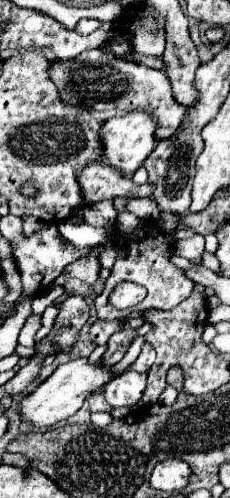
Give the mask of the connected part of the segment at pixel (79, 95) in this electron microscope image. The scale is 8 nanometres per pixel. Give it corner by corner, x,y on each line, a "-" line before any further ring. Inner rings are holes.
99,50
83,52
81,56
73,60
57,60
51,64
51,80
59,88
59,94
67,104
77,104
87,110
135,110
135,108
147,108
155,114
159,126
157,126
157,138
171,138
183,124
185,116
189,114
191,106
183,106
175,100
171,92
169,78
159,72
151,70
137,62
127,62
119,56
99,54

